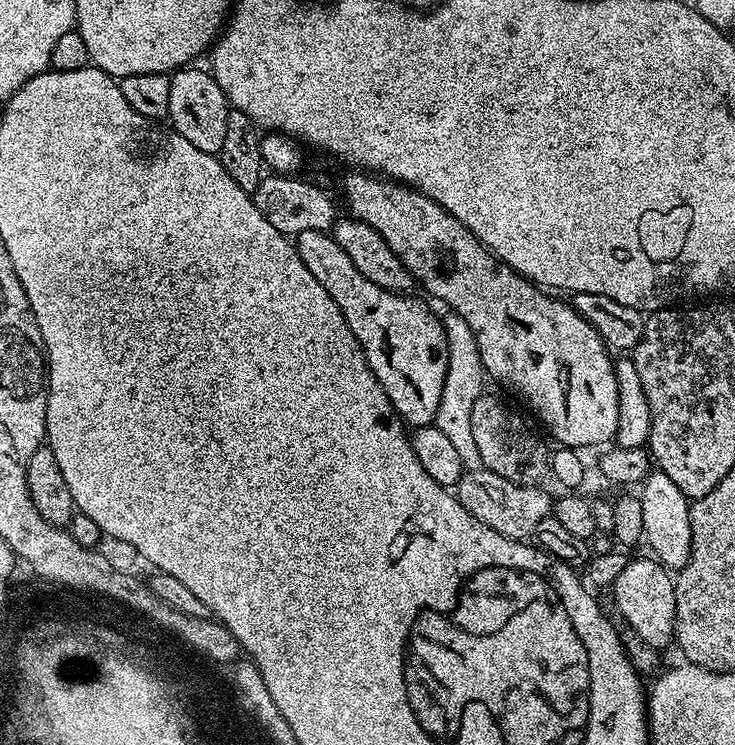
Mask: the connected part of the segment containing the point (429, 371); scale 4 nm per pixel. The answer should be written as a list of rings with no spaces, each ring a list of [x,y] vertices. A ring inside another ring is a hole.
[[[302,230],[294,243],[298,258],[318,278],[326,294],[338,302],[342,318],[354,330],[354,338],[364,348],[366,362],[380,379],[382,390],[386,390],[390,402],[395,404],[397,416],[410,424],[412,420],[413,429],[429,427],[436,418],[436,404],[442,402],[446,363],[443,323],[428,316],[418,301],[398,298],[397,293],[374,286],[370,278],[362,278],[354,262],[334,243],[331,235]]]

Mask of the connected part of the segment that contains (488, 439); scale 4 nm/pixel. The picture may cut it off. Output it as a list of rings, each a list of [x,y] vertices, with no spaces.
[[[485,394],[474,402],[470,430],[474,432],[474,446],[478,446],[481,465],[498,474],[498,478],[506,478],[515,484],[536,484],[539,476],[549,471],[549,449],[544,449],[543,442],[528,429],[527,422],[498,397]]]

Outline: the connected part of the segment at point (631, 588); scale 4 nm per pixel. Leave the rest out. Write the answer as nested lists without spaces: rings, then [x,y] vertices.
[[[653,558],[647,560],[629,559],[622,572],[612,581],[610,587],[612,600],[620,611],[620,616],[632,627],[637,641],[648,645],[653,650],[661,650],[667,644],[671,645],[676,638],[676,582],[673,573]]]

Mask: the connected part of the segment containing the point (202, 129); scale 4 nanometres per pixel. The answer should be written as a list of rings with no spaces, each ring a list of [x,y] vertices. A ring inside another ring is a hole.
[[[196,67],[177,68],[168,76],[170,110],[166,120],[172,131],[182,134],[182,138],[186,138],[186,142],[191,142],[193,146],[198,146],[198,150],[219,154],[226,134],[226,114],[230,105],[222,86],[218,86],[211,71],[207,67]]]

